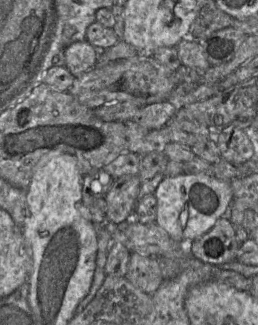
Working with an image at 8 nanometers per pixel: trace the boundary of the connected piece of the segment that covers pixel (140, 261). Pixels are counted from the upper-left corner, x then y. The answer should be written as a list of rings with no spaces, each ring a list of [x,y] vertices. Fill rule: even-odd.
[[[131,253],[125,277],[135,287],[149,295],[157,291],[164,281],[159,260],[139,253]]]

